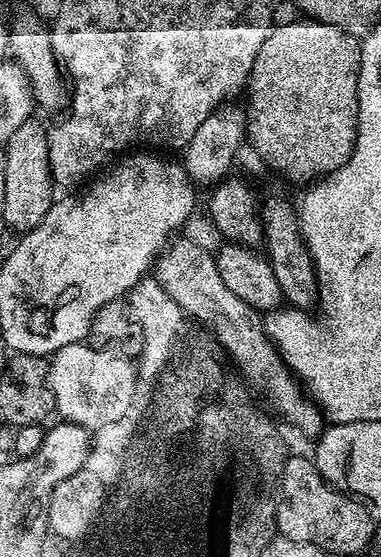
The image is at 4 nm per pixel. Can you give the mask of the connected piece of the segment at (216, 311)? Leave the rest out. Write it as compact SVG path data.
M180 238L170 241L167 249L158 257L155 263L156 281L168 297L183 307L190 319L201 319L213 338L218 337L224 341L244 370L252 375L266 377L275 399L273 410L277 414L281 413L295 429L305 434L320 434L323 429L323 411L316 402L305 397L302 387L291 377L289 367L282 362L277 347L265 332L262 315L239 300L239 296L235 296L235 292L223 284L216 257L210 251L208 254L199 243L189 238Z

